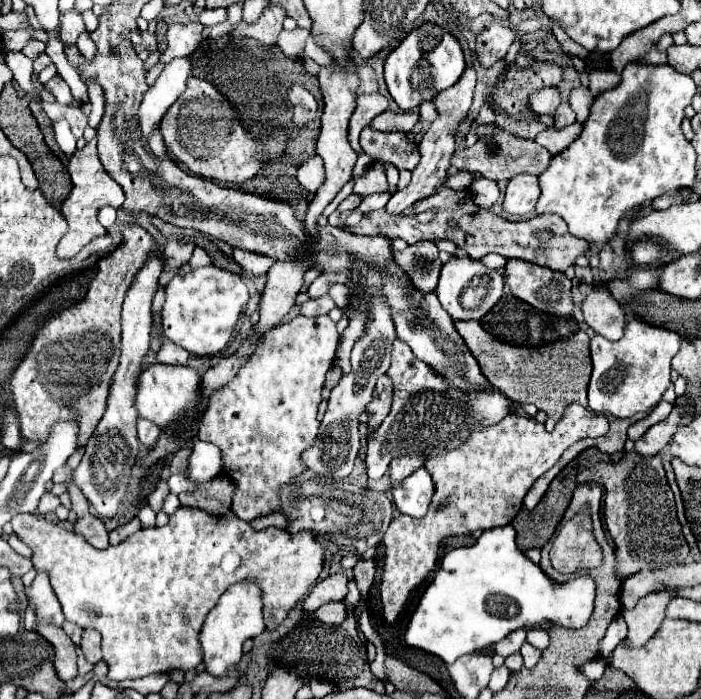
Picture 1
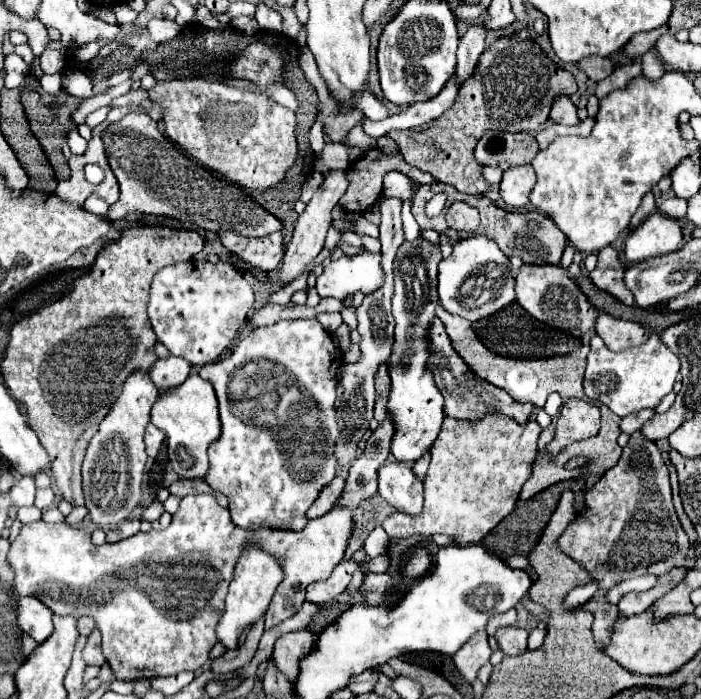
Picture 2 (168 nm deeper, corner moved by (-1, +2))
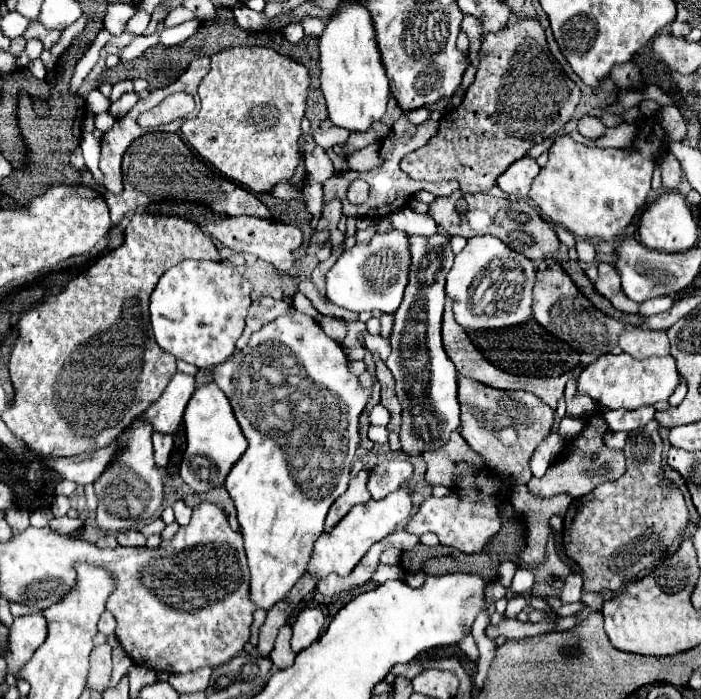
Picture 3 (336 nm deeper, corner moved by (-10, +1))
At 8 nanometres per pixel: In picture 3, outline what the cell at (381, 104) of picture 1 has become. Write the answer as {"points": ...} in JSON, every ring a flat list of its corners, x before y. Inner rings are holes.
{"points":[[327,119,327,121,323,121,323,123,319,125,319,129,313,133,313,137,315,137,317,145,319,145,319,147,323,147,323,149,331,149,331,147,335,147,335,145,345,143,349,135,351,135,351,133,349,133,347,129,335,127,329,119]]}

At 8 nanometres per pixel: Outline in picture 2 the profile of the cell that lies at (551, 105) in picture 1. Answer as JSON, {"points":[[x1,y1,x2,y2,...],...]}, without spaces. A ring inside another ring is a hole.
{"points":[[558,96,558,100,554,100,550,110,550,120,564,126,572,126,580,122,576,116,576,106,568,96]]}

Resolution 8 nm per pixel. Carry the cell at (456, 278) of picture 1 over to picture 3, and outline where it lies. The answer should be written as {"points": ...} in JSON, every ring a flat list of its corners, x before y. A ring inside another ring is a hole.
{"points":[[491,235,483,237,471,237,461,253,455,255,455,263,451,271,447,273,447,295,453,299,453,315,455,321,463,329,503,329,503,327,513,327,527,323,533,315,531,305,533,305,533,285,535,285,535,263,513,249,509,249,503,241]]}

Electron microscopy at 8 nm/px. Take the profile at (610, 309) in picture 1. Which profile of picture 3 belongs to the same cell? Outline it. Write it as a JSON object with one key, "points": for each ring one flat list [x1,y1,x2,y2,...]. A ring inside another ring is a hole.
{"points":[[625,327,625,331,619,337,619,347,635,359,669,355,669,339,665,331,643,331]]}

